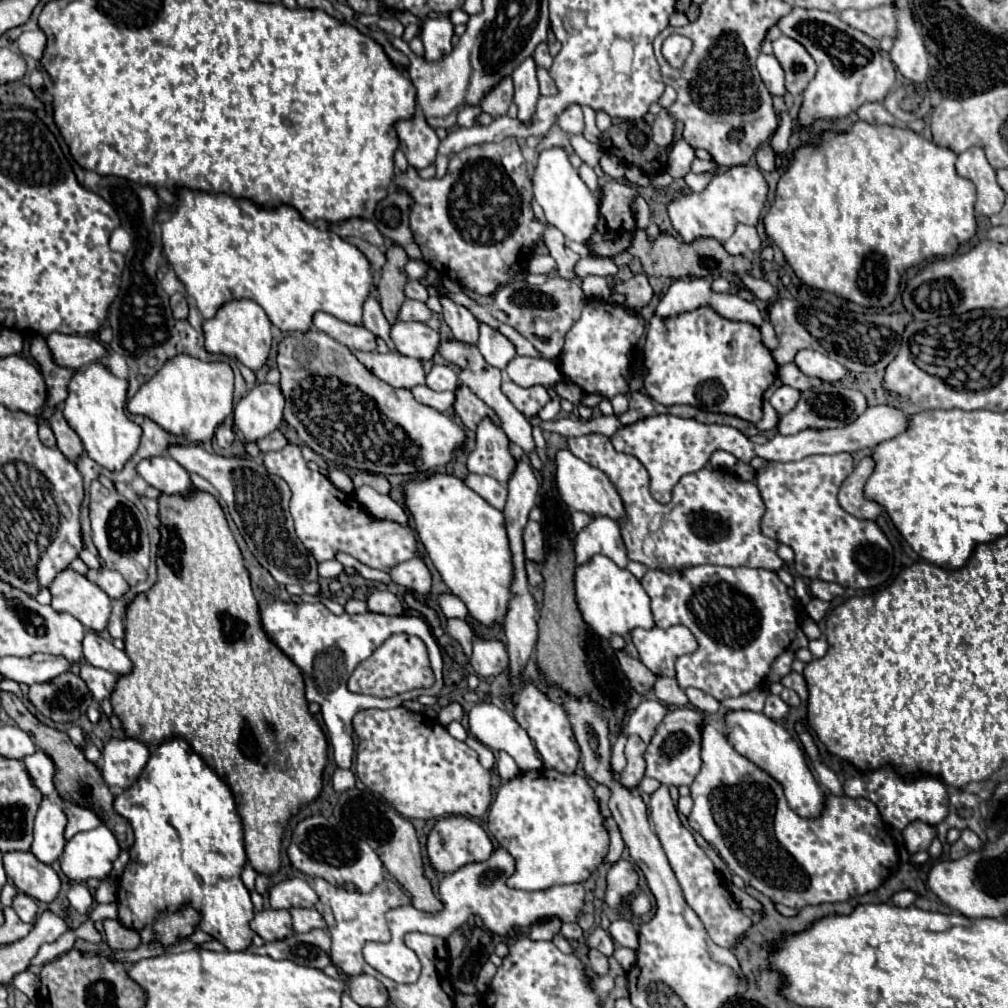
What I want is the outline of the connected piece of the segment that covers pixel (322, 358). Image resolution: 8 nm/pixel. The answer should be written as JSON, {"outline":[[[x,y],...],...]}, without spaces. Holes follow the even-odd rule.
{"outline":[[[309,330],[307,334],[299,334],[299,338],[287,336],[279,344],[277,368],[281,372],[279,388],[285,396],[285,422],[299,434],[303,444],[307,444],[325,460],[371,474],[415,474],[445,466],[451,462],[457,450],[465,448],[467,434],[455,420],[417,402],[409,390],[393,390],[389,384],[381,382],[377,376],[369,374],[361,362],[357,362],[347,346],[339,344],[323,332]],[[311,376],[313,384],[301,384]],[[373,406],[377,410],[377,424],[373,424]]]}

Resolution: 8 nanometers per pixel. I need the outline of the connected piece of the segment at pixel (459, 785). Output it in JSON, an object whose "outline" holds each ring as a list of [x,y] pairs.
{"outline":[[[407,708],[361,710],[353,718],[353,730],[359,738],[359,780],[393,804],[399,814],[429,820],[451,814],[479,818],[487,812],[491,804],[489,770],[479,764],[477,752],[449,736],[439,720]]]}

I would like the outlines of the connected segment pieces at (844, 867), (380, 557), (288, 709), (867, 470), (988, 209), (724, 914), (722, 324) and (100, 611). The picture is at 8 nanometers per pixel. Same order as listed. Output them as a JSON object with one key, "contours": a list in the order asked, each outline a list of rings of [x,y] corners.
{"contours":[[[[709,724],[703,726],[701,758],[703,766],[691,784],[693,810],[687,816],[689,826],[717,850],[733,874],[741,876],[747,886],[753,886],[761,894],[769,896],[771,902],[785,904],[795,910],[801,910],[805,904],[845,902],[853,896],[879,888],[881,882],[897,868],[899,858],[895,842],[873,802],[849,796],[837,798],[825,790],[825,812],[819,818],[805,820],[789,810],[779,782],[741,756],[727,742],[725,734]]],[[[289,444],[281,452],[267,452],[265,468],[289,484],[293,492],[291,516],[295,520],[297,536],[317,562],[333,560],[335,552],[347,552],[369,568],[389,572],[393,566],[413,558],[413,554],[421,556],[411,528],[397,526],[395,522],[381,522],[363,512],[359,502],[355,502],[349,494],[335,488],[323,474],[307,468],[299,446]]],[[[193,492],[191,498],[181,498],[181,496],[165,496],[161,494],[159,498],[159,520],[161,520],[161,546],[157,552],[157,582],[153,584],[153,588],[147,594],[139,594],[127,608],[127,616],[125,616],[125,654],[129,656],[129,660],[133,662],[133,670],[127,676],[121,676],[117,680],[115,692],[111,694],[111,706],[115,716],[121,720],[121,728],[125,732],[127,738],[139,740],[143,744],[163,744],[163,740],[173,740],[173,738],[181,738],[185,740],[201,758],[203,762],[215,770],[221,778],[225,778],[225,782],[229,784],[233,796],[235,796],[235,804],[237,804],[237,812],[243,820],[243,828],[245,828],[245,850],[247,850],[247,858],[249,864],[255,868],[255,872],[259,874],[275,874],[281,866],[281,838],[283,838],[283,830],[285,824],[289,822],[291,816],[295,816],[301,806],[311,804],[321,788],[323,788],[323,768],[327,764],[327,740],[325,734],[321,730],[321,726],[315,722],[315,718],[309,714],[307,710],[307,700],[305,700],[305,684],[301,678],[301,672],[297,666],[293,666],[293,662],[289,662],[289,658],[285,658],[285,654],[281,654],[281,650],[277,650],[277,646],[273,646],[273,642],[269,642],[269,638],[265,638],[265,632],[261,630],[261,620],[259,620],[259,606],[257,600],[251,592],[251,582],[249,582],[249,574],[243,566],[243,556],[239,552],[239,546],[227,526],[223,508],[219,506],[219,502],[207,494],[207,492]]],[[[865,456],[855,470],[845,478],[845,482],[841,484],[839,490],[839,504],[845,512],[863,518],[863,520],[875,520],[881,514],[881,504],[867,500],[863,494],[863,486],[867,482],[867,478],[871,476],[875,468],[875,460],[871,456]]],[[[969,148],[957,156],[957,174],[971,180],[977,186],[977,214],[993,216],[1003,208],[1007,194],[1001,190],[995,178],[995,170],[989,166],[981,148]]],[[[661,786],[651,796],[651,822],[655,826],[655,834],[659,836],[667,858],[669,858],[669,864],[683,888],[685,902],[697,912],[697,916],[705,924],[707,934],[711,936],[711,940],[717,946],[729,948],[729,950],[735,948],[735,944],[743,938],[743,934],[753,926],[753,920],[741,912],[739,904],[733,900],[733,896],[729,894],[729,890],[717,876],[717,870],[715,870],[713,862],[709,860],[709,856],[697,846],[693,834],[683,828],[667,786]]],[[[697,308],[677,316],[649,318],[643,344],[645,392],[659,404],[689,404],[705,412],[731,414],[751,424],[763,416],[763,392],[775,382],[777,364],[761,344],[761,332],[753,324],[733,322],[709,308]]],[[[63,570],[57,574],[51,590],[51,608],[55,612],[67,612],[75,616],[87,630],[103,632],[111,616],[111,598],[93,586],[85,576]]]]}

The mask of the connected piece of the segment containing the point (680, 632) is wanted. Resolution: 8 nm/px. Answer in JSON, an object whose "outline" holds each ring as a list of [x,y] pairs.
{"outline":[[[671,626],[667,630],[663,628],[651,628],[651,630],[645,630],[645,628],[635,628],[631,632],[631,640],[639,652],[639,660],[655,674],[655,676],[669,676],[669,678],[675,678],[675,660],[683,654],[691,654],[697,650],[697,640],[695,636],[689,632],[689,628],[685,626]]]}

